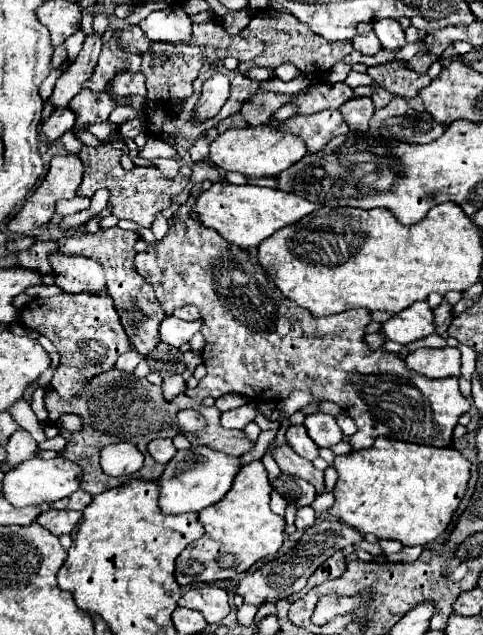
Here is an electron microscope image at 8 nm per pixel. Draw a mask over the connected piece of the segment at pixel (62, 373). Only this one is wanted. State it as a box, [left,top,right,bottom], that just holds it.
[18,292,132,398]

